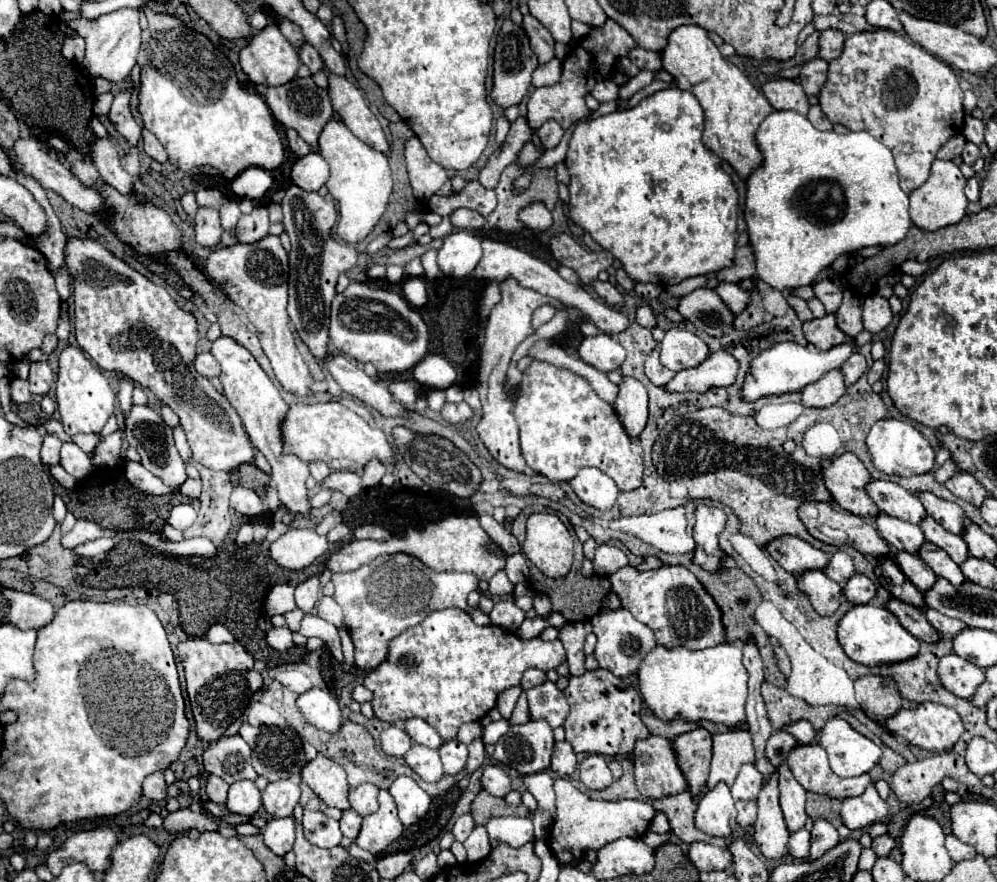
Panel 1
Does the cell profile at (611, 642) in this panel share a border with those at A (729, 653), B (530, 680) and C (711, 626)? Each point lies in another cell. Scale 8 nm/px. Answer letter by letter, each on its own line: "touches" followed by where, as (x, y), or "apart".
A: touches (643, 660)
B: apart
C: touches (641, 623)

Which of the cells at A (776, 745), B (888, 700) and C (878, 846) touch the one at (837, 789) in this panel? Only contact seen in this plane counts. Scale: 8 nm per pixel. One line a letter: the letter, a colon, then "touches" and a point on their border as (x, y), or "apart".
A: touches (790, 751)
B: apart
C: apart

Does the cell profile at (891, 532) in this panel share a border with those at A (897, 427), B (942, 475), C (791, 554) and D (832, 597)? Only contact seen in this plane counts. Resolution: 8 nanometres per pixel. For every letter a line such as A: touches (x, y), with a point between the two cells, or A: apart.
A: apart
B: apart
C: apart
D: apart

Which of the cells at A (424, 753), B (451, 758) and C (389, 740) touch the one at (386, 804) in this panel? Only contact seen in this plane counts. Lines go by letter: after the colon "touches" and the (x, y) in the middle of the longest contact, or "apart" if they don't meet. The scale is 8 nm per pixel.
A: apart
B: apart
C: apart

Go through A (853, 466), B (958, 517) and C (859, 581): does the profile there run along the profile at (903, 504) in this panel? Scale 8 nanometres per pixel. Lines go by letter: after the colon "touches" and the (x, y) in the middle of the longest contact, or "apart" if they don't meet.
A: touches (870, 497)
B: touches (920, 502)
C: apart

